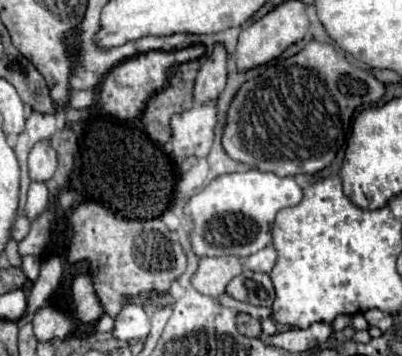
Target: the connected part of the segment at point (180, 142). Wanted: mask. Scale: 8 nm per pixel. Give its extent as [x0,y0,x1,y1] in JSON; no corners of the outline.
[170,104,216,158]

